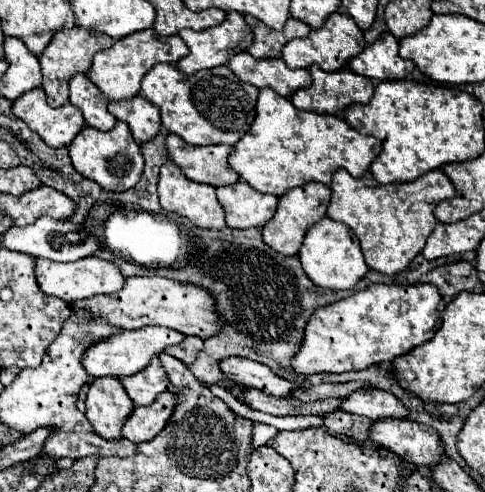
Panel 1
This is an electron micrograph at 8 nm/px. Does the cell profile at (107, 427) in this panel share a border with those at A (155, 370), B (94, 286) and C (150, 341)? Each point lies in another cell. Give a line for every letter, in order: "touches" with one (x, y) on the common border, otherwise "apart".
A: touches (126, 391)
B: apart
C: touches (104, 376)

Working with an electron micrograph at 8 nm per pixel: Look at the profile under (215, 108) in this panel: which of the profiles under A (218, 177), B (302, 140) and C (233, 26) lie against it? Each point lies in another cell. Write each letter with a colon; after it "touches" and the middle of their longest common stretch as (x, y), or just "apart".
A: touches (199, 145)
B: touches (253, 118)
C: touches (198, 71)

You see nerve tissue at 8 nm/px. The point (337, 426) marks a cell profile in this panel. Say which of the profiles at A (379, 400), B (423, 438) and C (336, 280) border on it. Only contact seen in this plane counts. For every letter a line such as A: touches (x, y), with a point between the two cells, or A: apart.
A: touches (357, 414)
B: touches (368, 429)
C: apart

